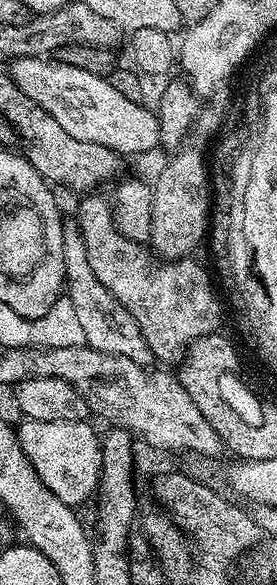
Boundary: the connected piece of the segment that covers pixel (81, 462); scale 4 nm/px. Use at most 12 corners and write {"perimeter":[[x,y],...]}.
{"perimeter":[[81,421],[17,425],[47,490],[79,507],[102,475],[103,447]]}

